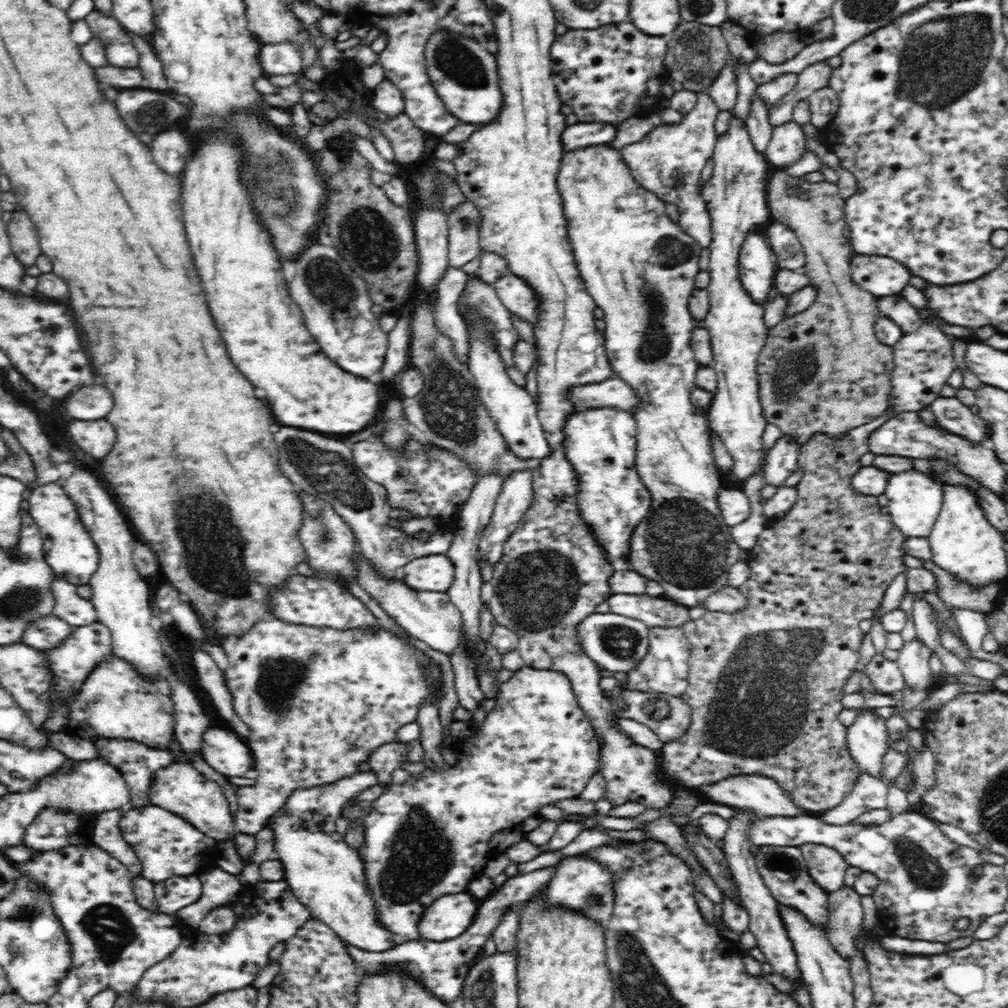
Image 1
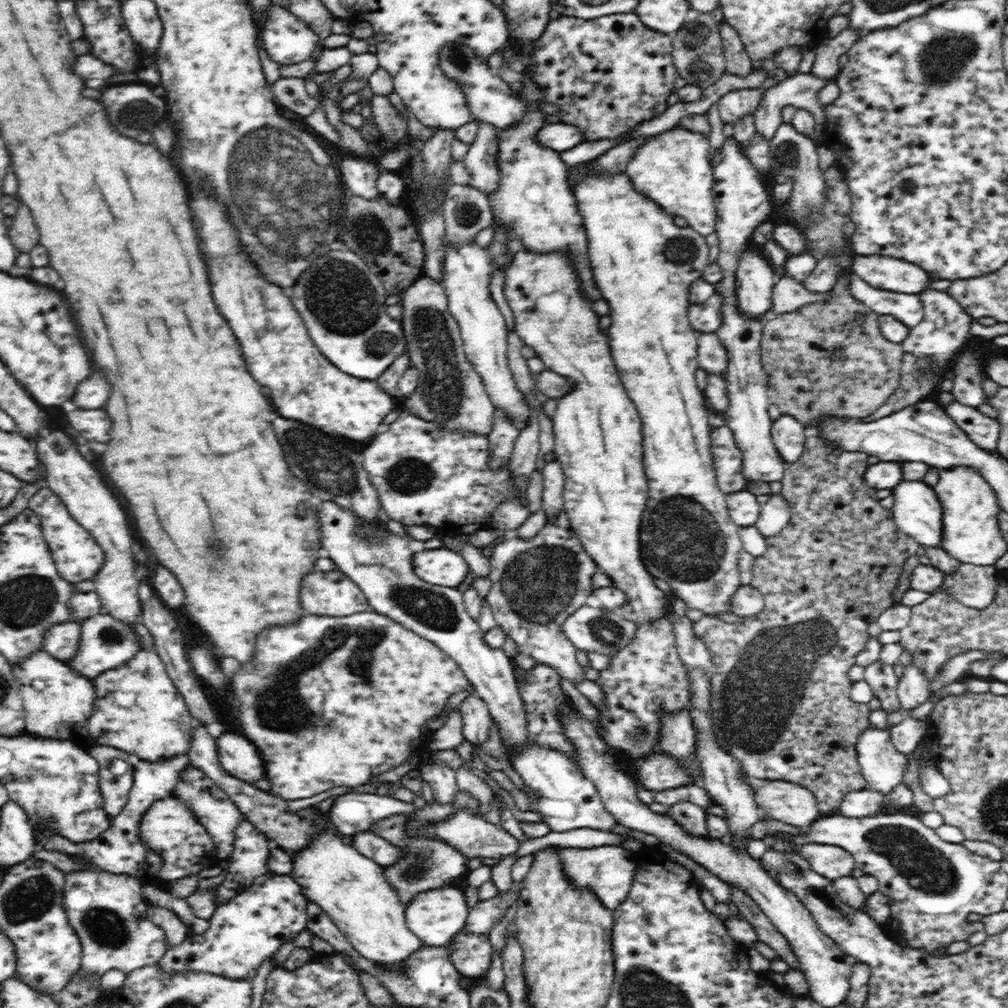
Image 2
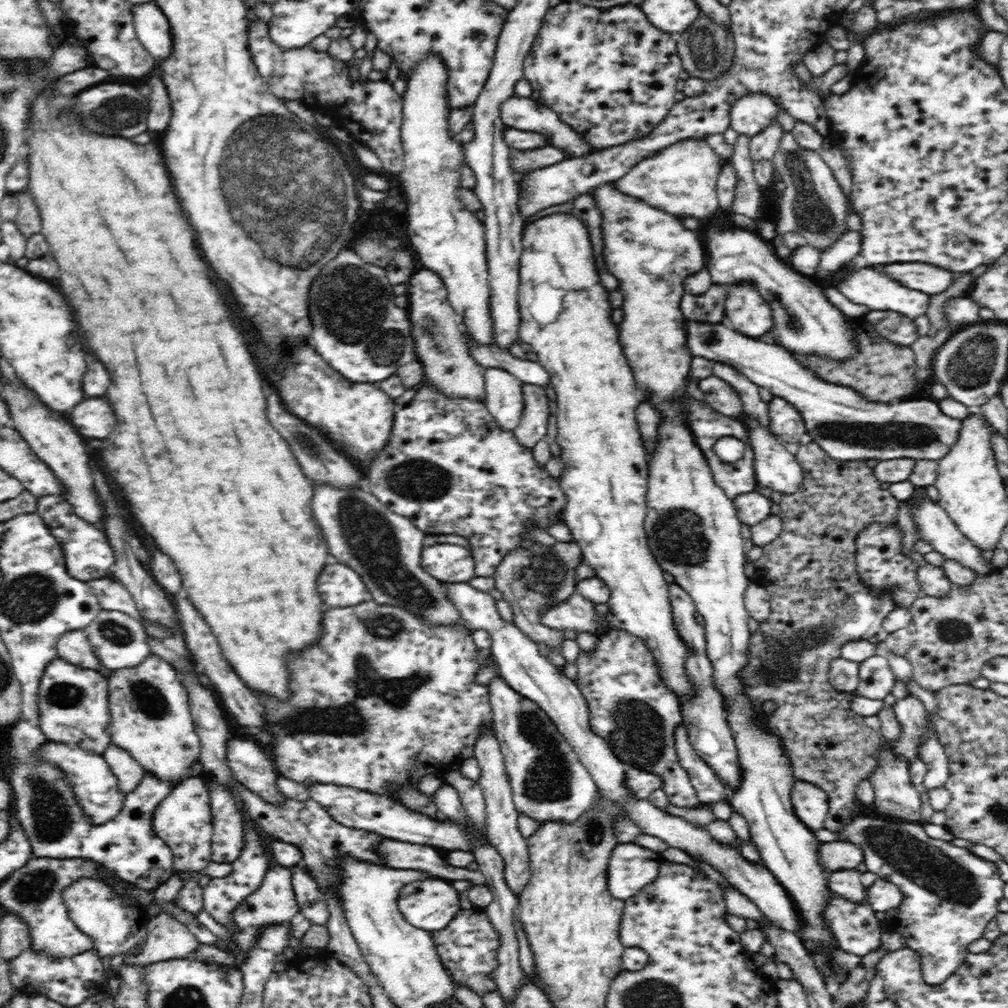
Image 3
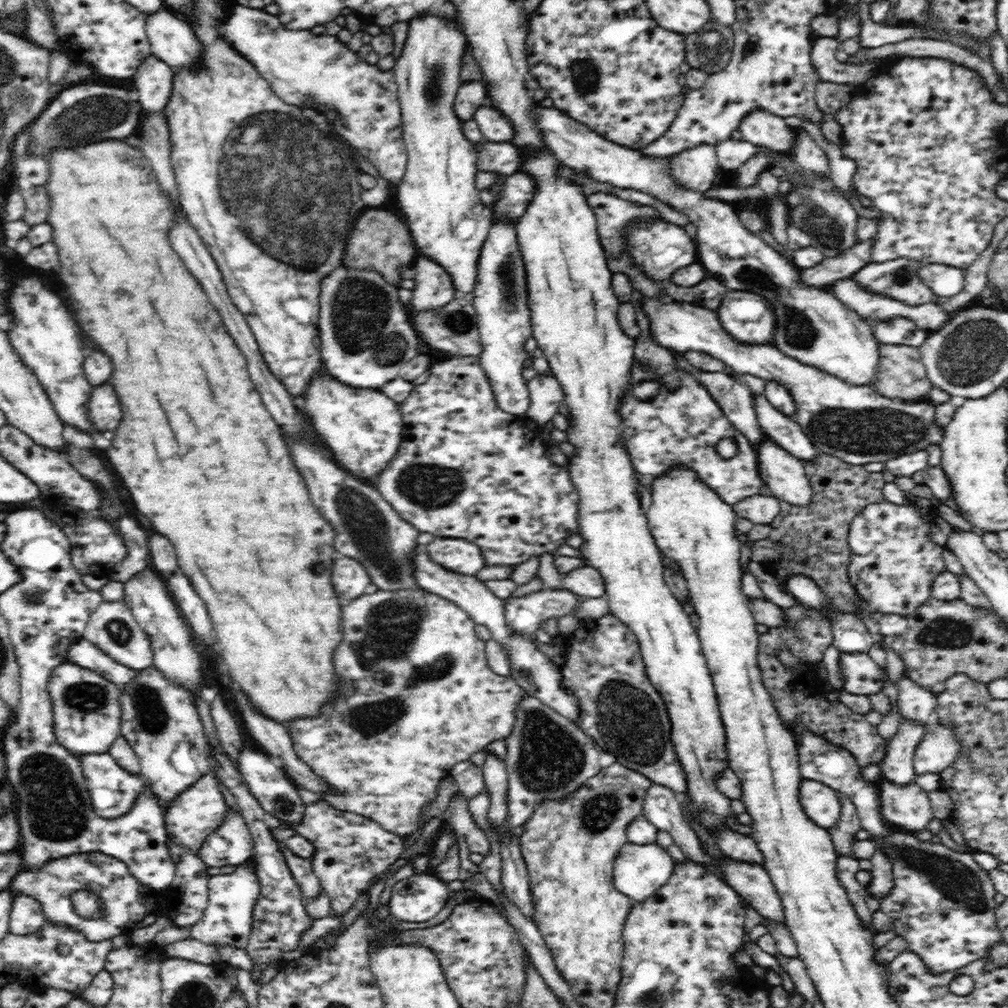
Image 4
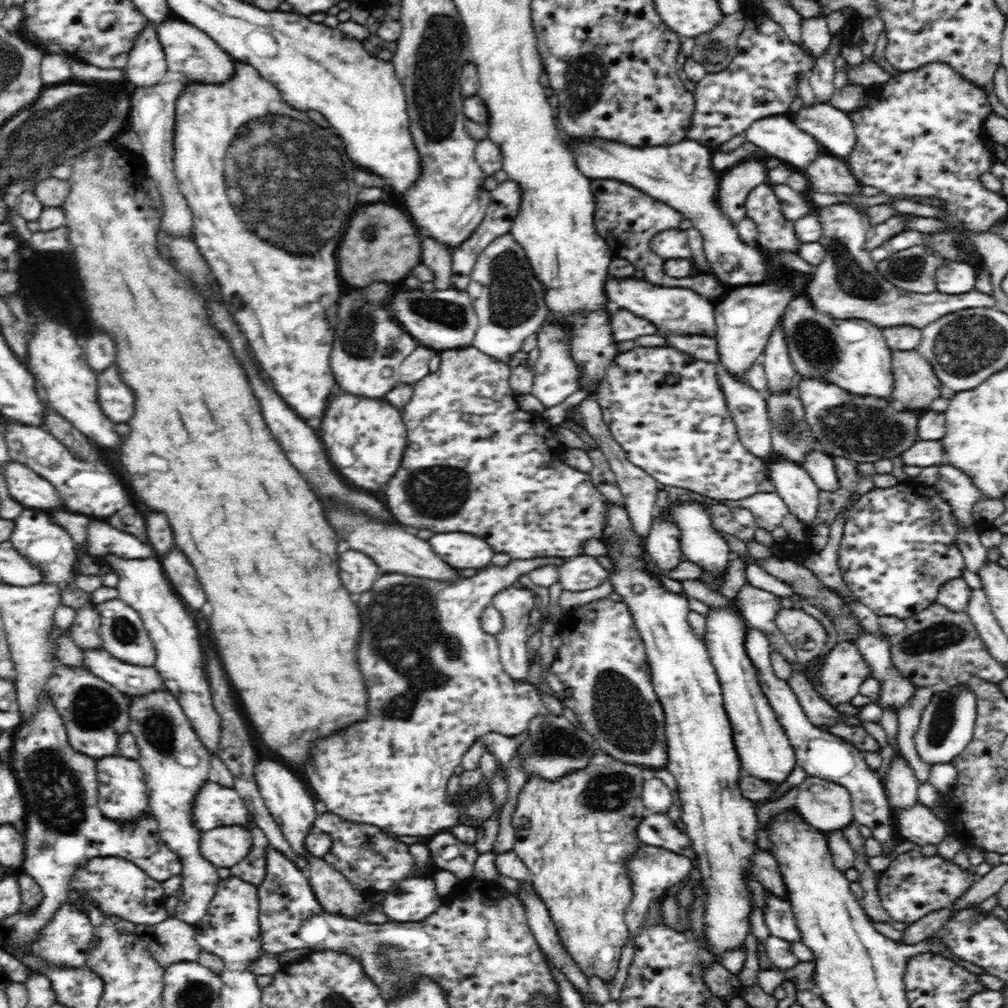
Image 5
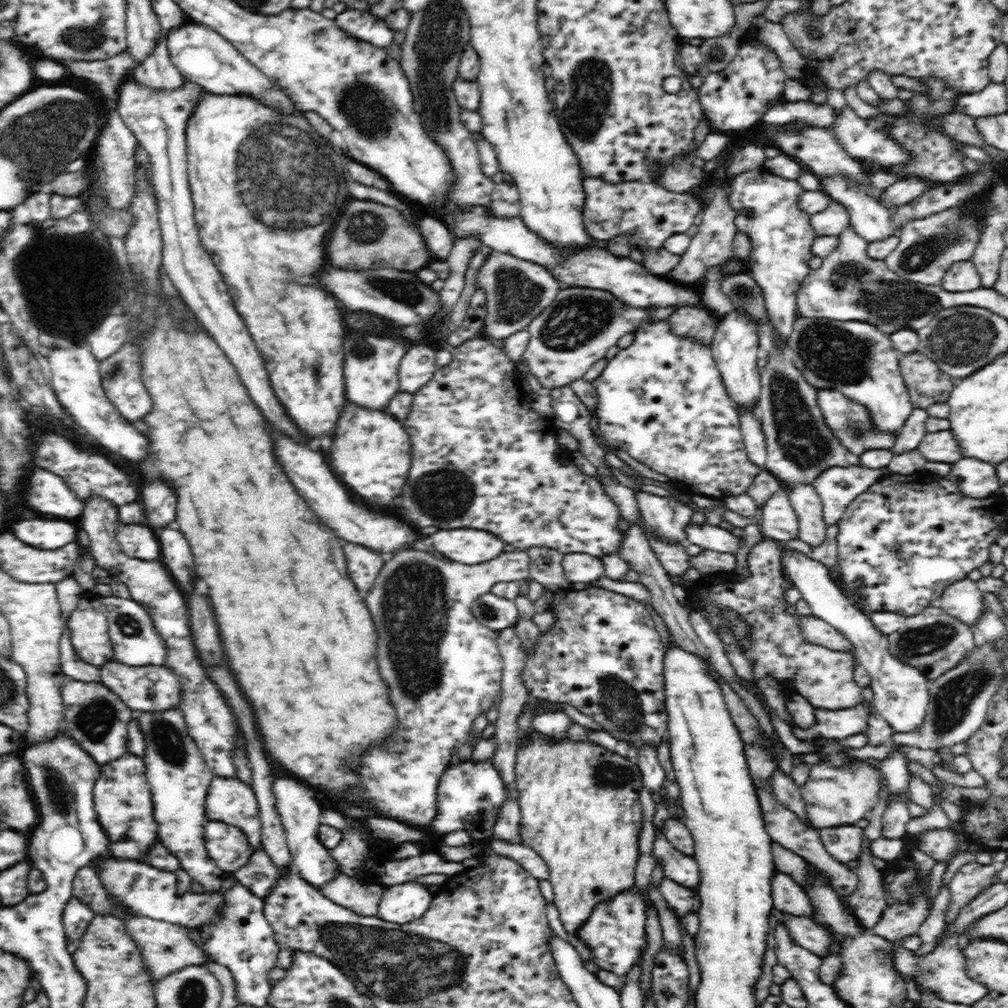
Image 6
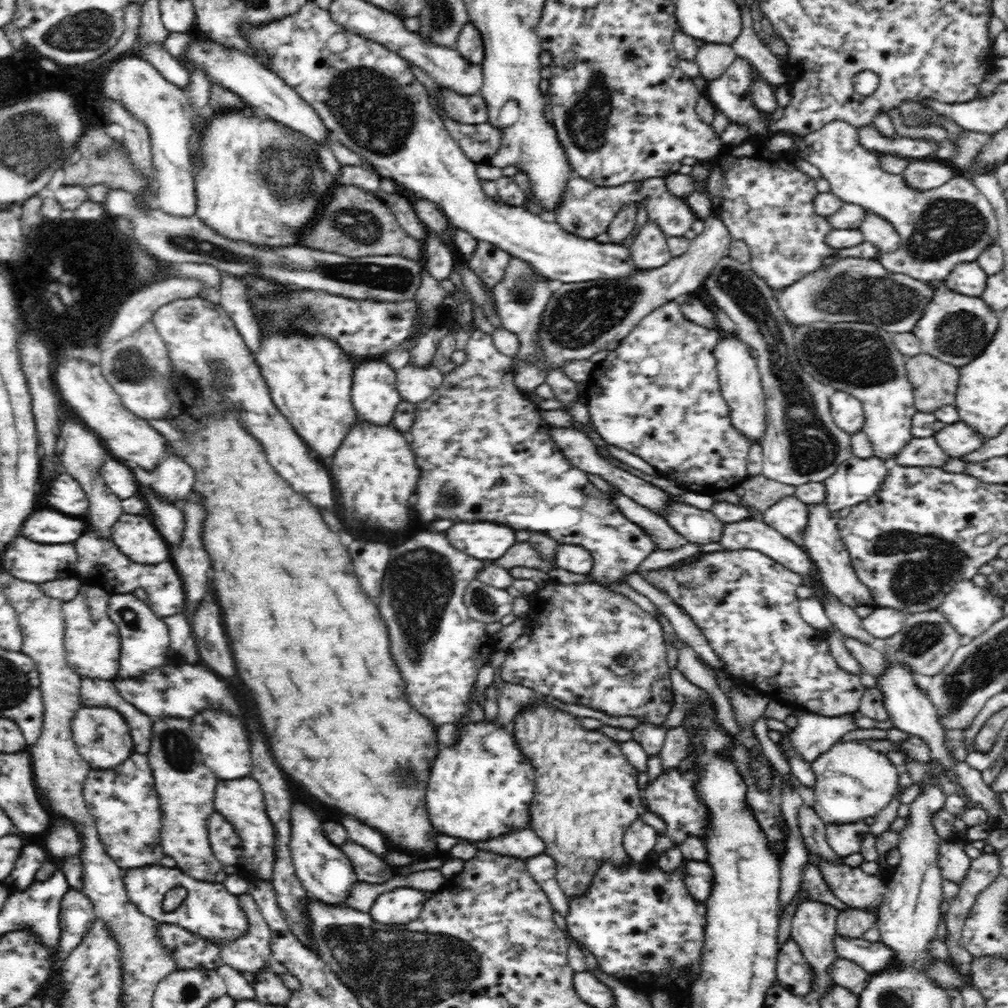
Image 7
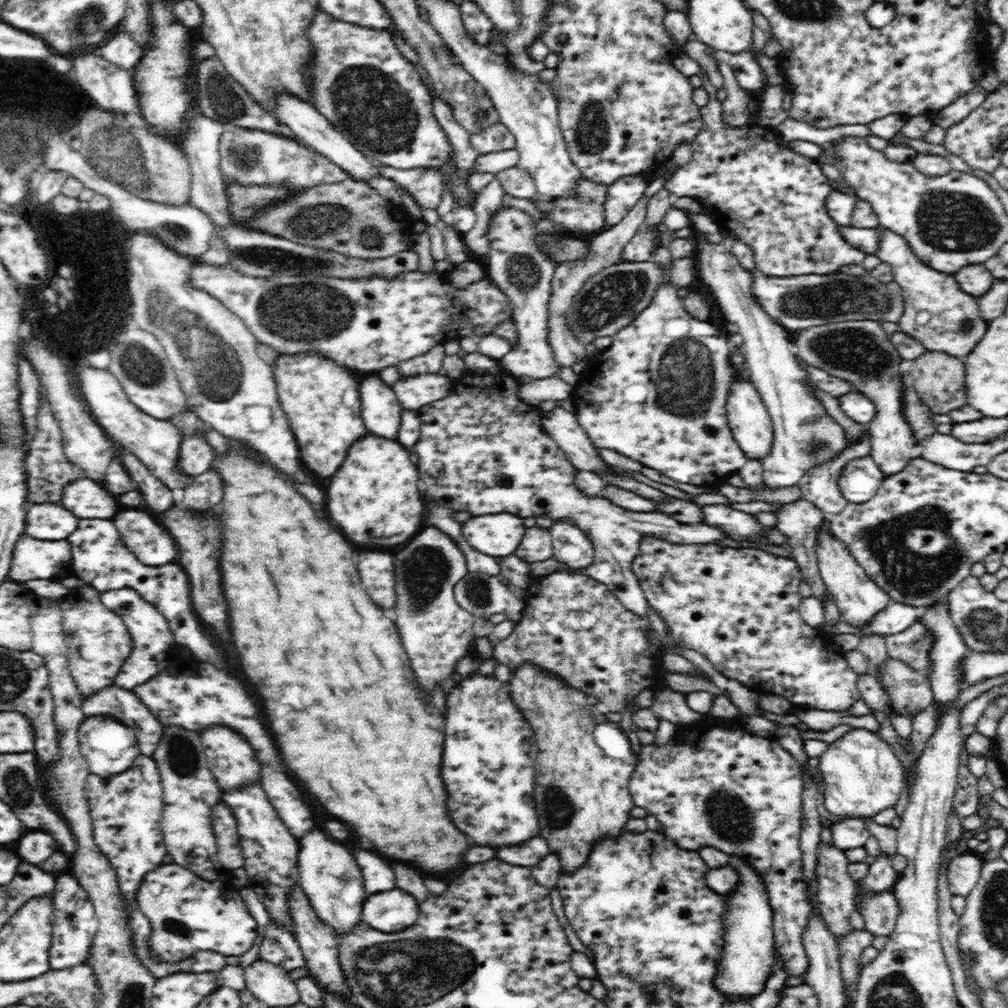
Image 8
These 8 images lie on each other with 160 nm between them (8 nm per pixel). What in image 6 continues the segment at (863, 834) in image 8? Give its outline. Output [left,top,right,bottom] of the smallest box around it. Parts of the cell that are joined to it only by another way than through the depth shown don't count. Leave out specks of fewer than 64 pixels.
[818,824,863,864]

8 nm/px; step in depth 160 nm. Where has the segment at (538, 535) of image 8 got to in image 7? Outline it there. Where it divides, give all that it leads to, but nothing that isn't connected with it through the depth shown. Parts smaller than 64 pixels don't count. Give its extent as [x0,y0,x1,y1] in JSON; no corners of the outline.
[495,541,553,571]

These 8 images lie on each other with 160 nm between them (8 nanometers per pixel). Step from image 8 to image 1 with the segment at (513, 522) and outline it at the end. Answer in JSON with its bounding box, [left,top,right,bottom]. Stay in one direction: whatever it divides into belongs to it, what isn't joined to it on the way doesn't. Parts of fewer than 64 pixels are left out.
[400,554,455,592]

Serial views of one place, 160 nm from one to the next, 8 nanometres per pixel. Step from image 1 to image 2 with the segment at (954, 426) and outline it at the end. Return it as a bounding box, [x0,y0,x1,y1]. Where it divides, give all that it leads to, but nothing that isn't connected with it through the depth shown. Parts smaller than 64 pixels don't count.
[943,400,1000,452]

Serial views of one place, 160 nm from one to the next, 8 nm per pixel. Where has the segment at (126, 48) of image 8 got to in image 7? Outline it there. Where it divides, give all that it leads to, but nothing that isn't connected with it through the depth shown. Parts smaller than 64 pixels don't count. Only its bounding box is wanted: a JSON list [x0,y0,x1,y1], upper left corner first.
[101,52,210,218]

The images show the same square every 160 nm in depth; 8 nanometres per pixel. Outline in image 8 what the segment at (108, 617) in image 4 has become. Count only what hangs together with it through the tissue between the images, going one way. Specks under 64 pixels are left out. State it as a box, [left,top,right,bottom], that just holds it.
[98,588,179,690]

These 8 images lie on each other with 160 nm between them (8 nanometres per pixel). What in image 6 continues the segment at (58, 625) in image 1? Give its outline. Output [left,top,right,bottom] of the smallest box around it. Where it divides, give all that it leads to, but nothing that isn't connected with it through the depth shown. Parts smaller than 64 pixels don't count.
[99,661,182,713]

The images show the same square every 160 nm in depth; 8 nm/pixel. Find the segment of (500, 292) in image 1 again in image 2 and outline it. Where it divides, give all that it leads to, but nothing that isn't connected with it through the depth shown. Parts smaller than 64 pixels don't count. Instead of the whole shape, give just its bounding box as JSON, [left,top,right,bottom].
[504,250,670,626]

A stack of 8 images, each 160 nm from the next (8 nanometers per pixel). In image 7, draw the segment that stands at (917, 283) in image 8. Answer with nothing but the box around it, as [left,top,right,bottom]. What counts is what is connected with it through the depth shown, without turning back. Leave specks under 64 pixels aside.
[858,209,998,369]

